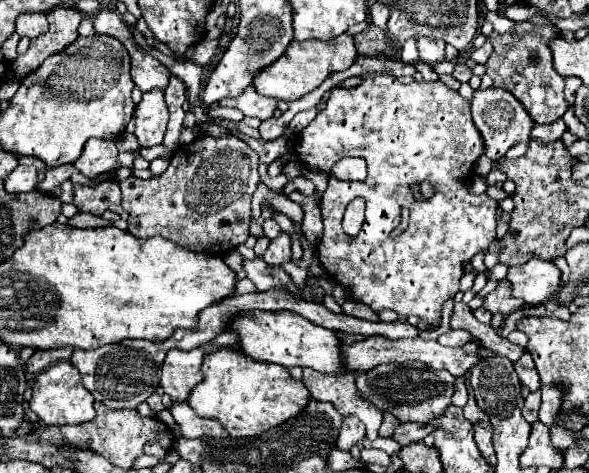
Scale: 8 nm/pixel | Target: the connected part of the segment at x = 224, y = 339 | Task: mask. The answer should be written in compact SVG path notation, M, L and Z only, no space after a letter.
M223 331L219 333L215 339L213 339L215 345L221 345L221 347L237 347L237 337L233 331Z

